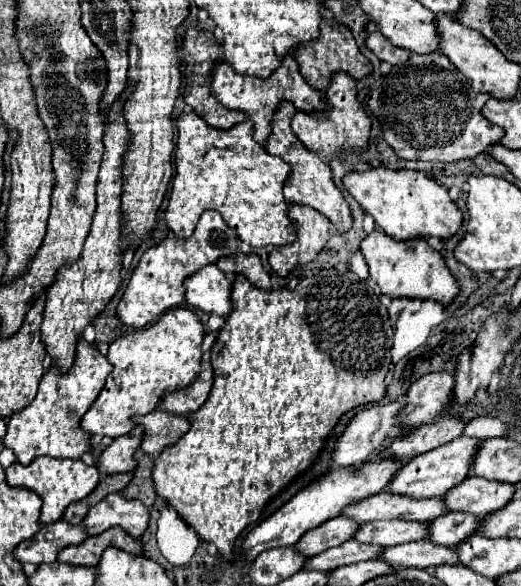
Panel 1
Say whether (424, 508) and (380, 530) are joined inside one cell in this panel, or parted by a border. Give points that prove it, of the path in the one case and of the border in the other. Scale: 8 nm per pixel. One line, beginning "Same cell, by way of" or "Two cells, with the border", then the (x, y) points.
Two cells, with the border (361, 524), (372, 523), (373, 521), (378, 520), (391, 519), (404, 519), (407, 521), (415, 520), (427, 523)

